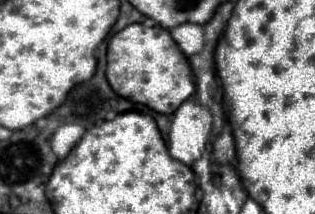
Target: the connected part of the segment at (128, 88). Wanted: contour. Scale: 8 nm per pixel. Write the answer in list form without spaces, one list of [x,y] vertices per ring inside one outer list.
[[[133,23],[109,39],[107,81],[117,95],[163,115],[175,113],[177,107],[195,93],[189,61],[177,49],[169,31],[163,27],[145,29],[141,23]]]

